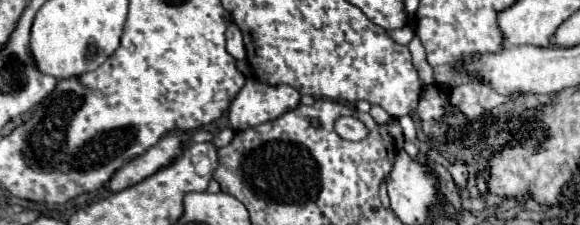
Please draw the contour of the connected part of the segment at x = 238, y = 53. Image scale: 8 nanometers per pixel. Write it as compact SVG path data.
M230 25L228 31L226 31L226 49L238 61L242 61L246 57L244 43L242 43L242 33L240 33L240 29L236 25Z

